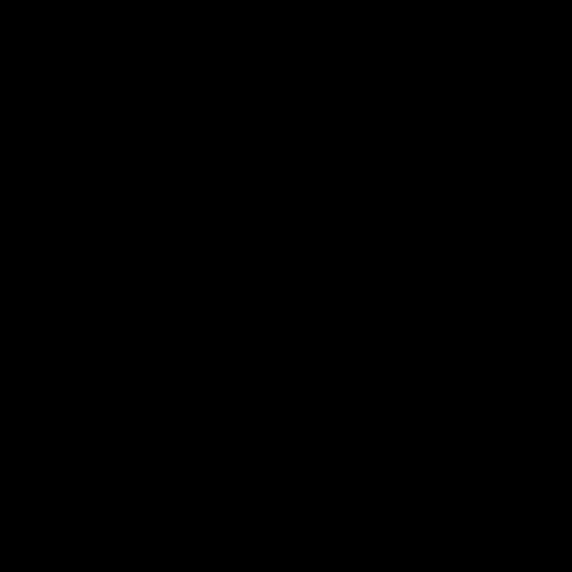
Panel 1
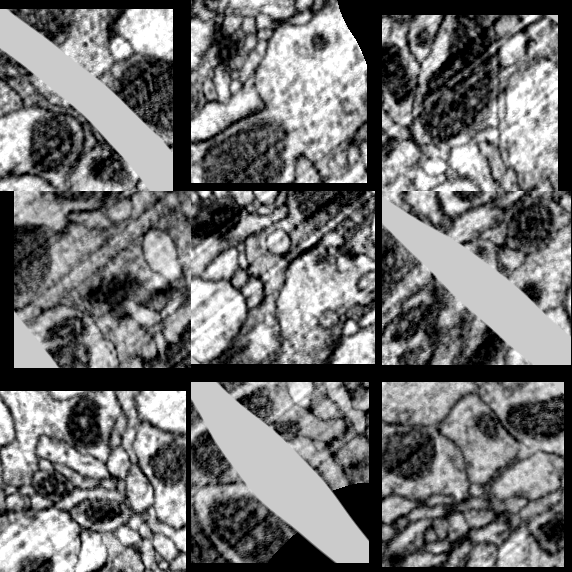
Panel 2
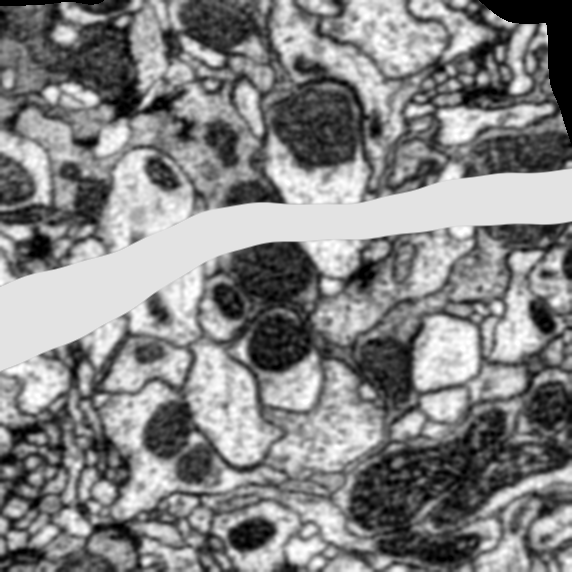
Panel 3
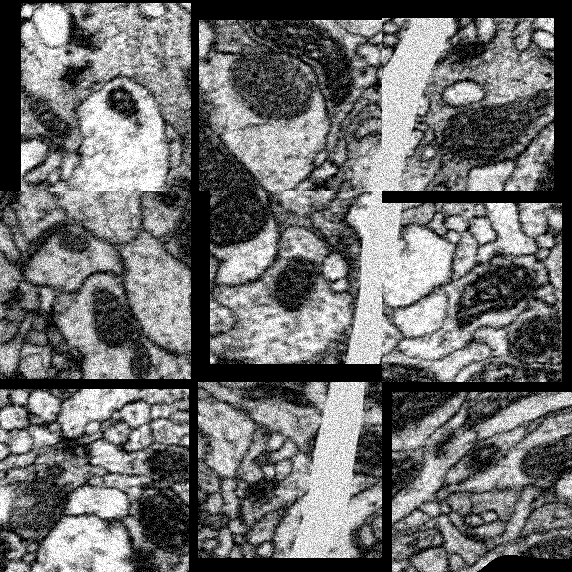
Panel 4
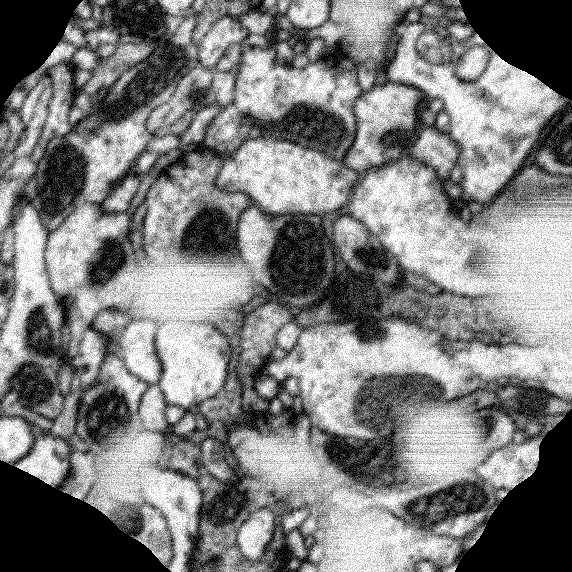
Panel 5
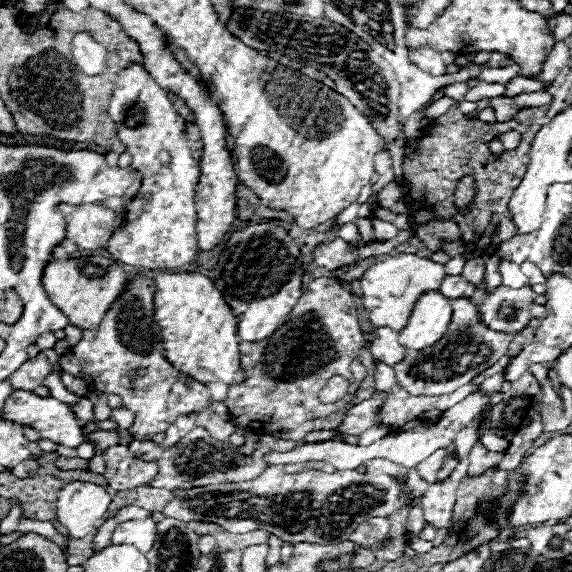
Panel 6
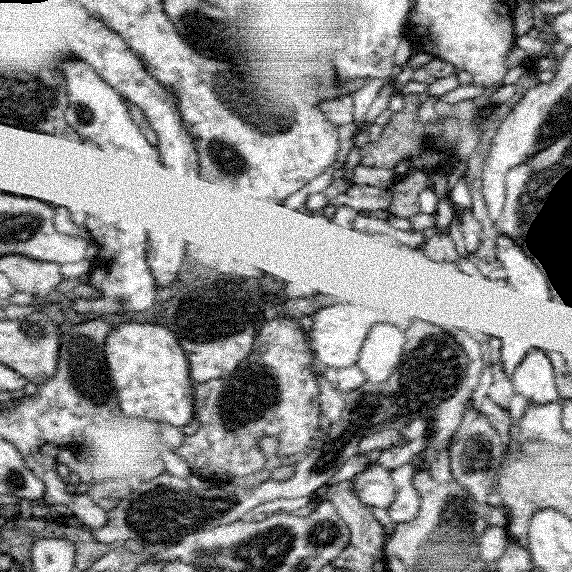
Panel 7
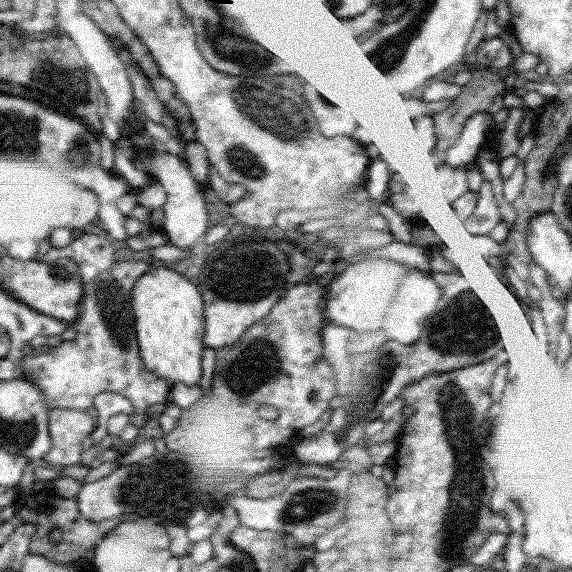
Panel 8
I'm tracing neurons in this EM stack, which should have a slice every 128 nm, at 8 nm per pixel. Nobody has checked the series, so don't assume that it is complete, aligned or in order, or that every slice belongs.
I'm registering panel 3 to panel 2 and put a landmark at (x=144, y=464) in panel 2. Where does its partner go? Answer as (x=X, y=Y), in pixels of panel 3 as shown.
(x=197, y=497)

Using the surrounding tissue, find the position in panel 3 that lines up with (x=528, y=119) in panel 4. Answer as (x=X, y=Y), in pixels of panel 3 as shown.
(x=556, y=155)

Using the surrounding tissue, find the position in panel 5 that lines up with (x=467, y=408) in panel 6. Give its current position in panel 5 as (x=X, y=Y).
(x=63, y=335)

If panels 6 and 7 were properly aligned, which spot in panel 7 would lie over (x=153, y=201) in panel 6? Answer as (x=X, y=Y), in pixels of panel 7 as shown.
(x=101, y=262)

